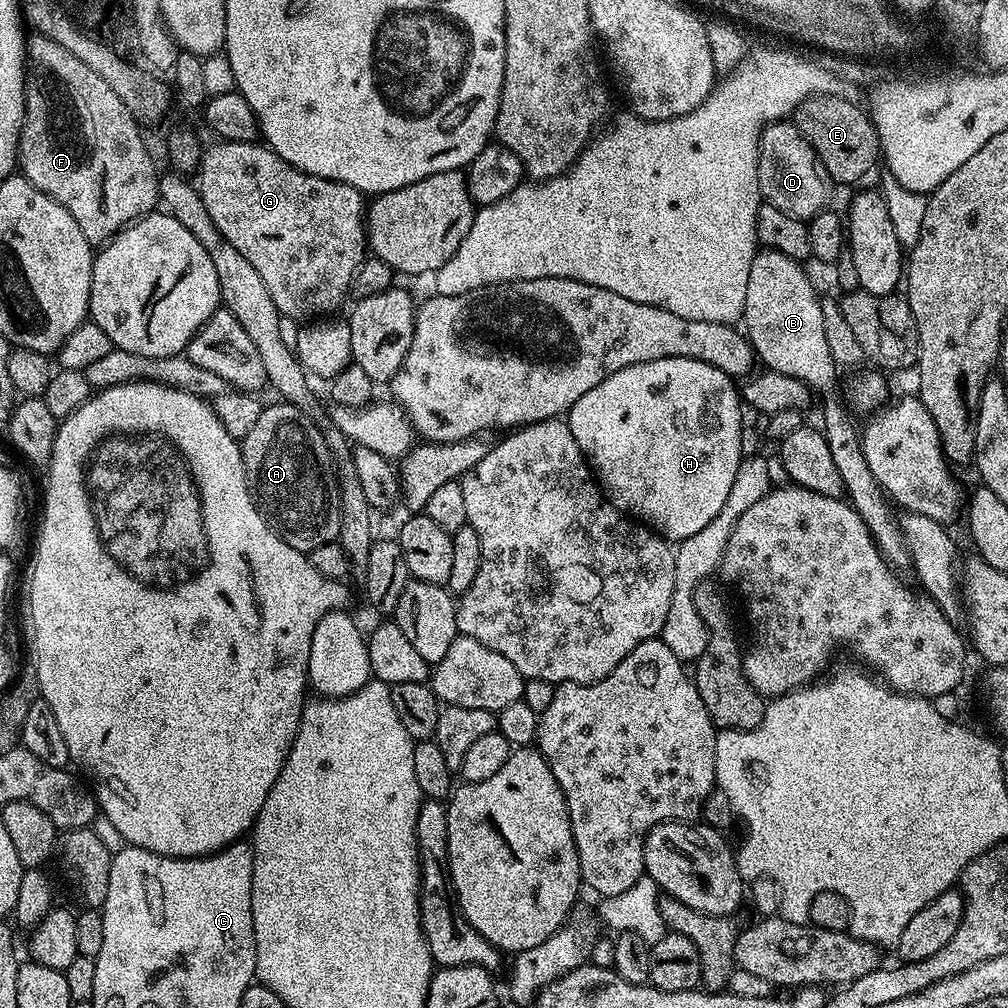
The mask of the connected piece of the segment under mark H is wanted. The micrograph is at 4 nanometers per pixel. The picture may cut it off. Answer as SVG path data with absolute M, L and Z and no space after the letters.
M658 358L654 362L626 366L614 374L605 376L602 382L598 382L598 386L594 386L594 390L586 390L586 394L582 394L582 398L578 398L578 402L574 402L574 406L568 409L566 423L589 465L599 475L600 472L604 475L603 483L609 484L606 495L614 507L629 517L643 522L669 541L679 542L690 538L690 534L698 534L698 530L702 530L702 526L706 526L706 522L710 522L710 518L714 518L714 514L718 514L718 510L722 510L723 504L726 503L730 485L734 483L734 474L738 474L738 466L742 459L740 447L744 444L743 411L745 412L745 409L742 407L742 396L738 391L737 381L715 368L713 364L694 358Z

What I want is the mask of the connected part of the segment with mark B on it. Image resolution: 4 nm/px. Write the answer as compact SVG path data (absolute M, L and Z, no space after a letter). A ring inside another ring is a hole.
M772 248L757 251L754 262L750 262L750 279L746 282L743 331L756 351L757 361L765 369L786 374L790 378L798 378L808 385L809 389L816 391L817 388L824 395L822 431L830 446L834 466L838 466L838 474L842 474L846 499L860 515L862 522L866 522L885 560L897 570L911 569L912 559L900 529L897 513L892 513L893 505L884 495L874 474L870 474L870 466L866 466L858 424L856 428L855 422L852 421L853 413L842 403L841 393L839 396L832 389L836 384L838 367L826 344L825 331L822 330L821 297L816 294L811 278L804 273L804 267L801 261L792 260Z

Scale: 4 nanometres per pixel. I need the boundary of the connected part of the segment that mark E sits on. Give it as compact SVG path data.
M812 96L796 107L794 122L818 154L828 177L837 185L856 184L881 159L880 139L872 117L844 96Z

